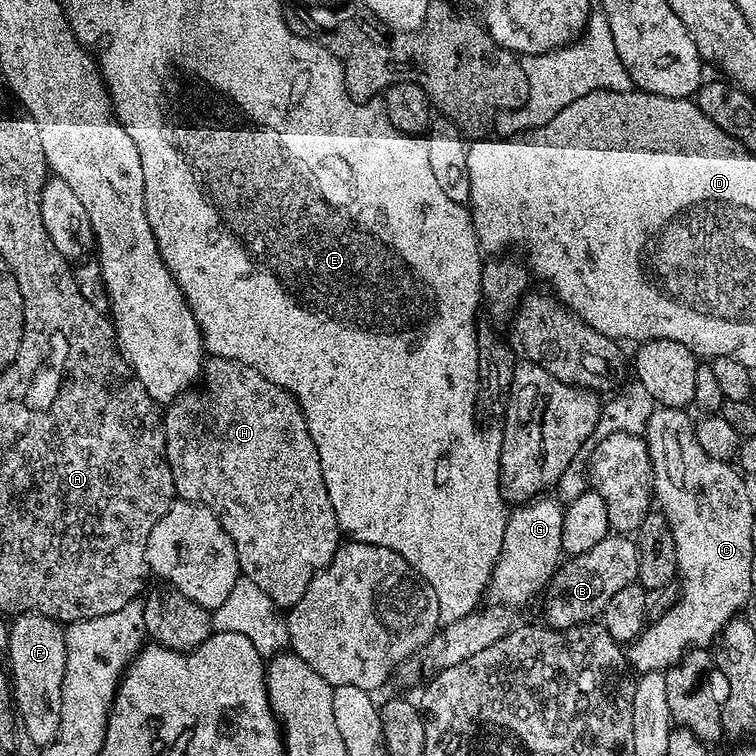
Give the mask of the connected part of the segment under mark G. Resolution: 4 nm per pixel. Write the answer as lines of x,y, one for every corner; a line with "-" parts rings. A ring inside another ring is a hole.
545,494
535,500
529,500
527,504
516,506
508,513
508,525
506,534
502,538
502,554
492,571
492,577
488,583
487,599
496,604
505,604
508,608
520,608
535,598
541,590
547,589
551,579
556,575
557,568
562,563
564,551
562,550
562,518
565,505
551,500
551,495

